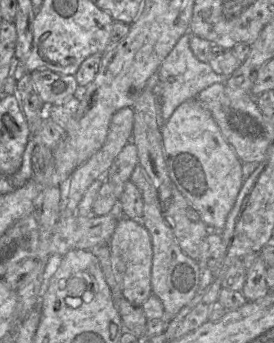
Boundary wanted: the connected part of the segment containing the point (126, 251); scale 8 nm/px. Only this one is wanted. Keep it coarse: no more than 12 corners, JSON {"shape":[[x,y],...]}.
{"shape":[[119,213],[108,241],[125,264],[122,296],[151,295],[152,244],[138,220]]}

